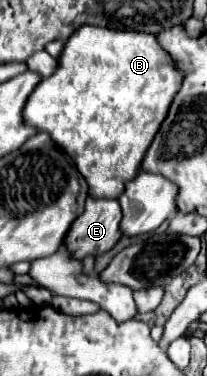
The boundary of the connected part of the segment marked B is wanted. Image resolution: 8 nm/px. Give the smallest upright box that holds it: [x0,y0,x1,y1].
[24,24,184,198]

